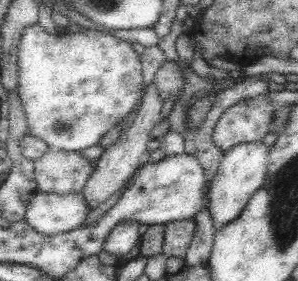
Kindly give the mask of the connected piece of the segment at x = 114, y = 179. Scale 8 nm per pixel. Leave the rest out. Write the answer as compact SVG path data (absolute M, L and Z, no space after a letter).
M153 83L142 99L137 111L133 115L133 123L122 132L119 139L113 145L107 146L103 155L97 160L97 167L92 177L87 181L85 190L81 193L88 211L95 211L99 205L103 205L107 199L120 191L129 180L136 168L140 165L139 159L146 151L146 143L149 141L151 129L160 121L160 113L163 102L159 98L155 83Z

